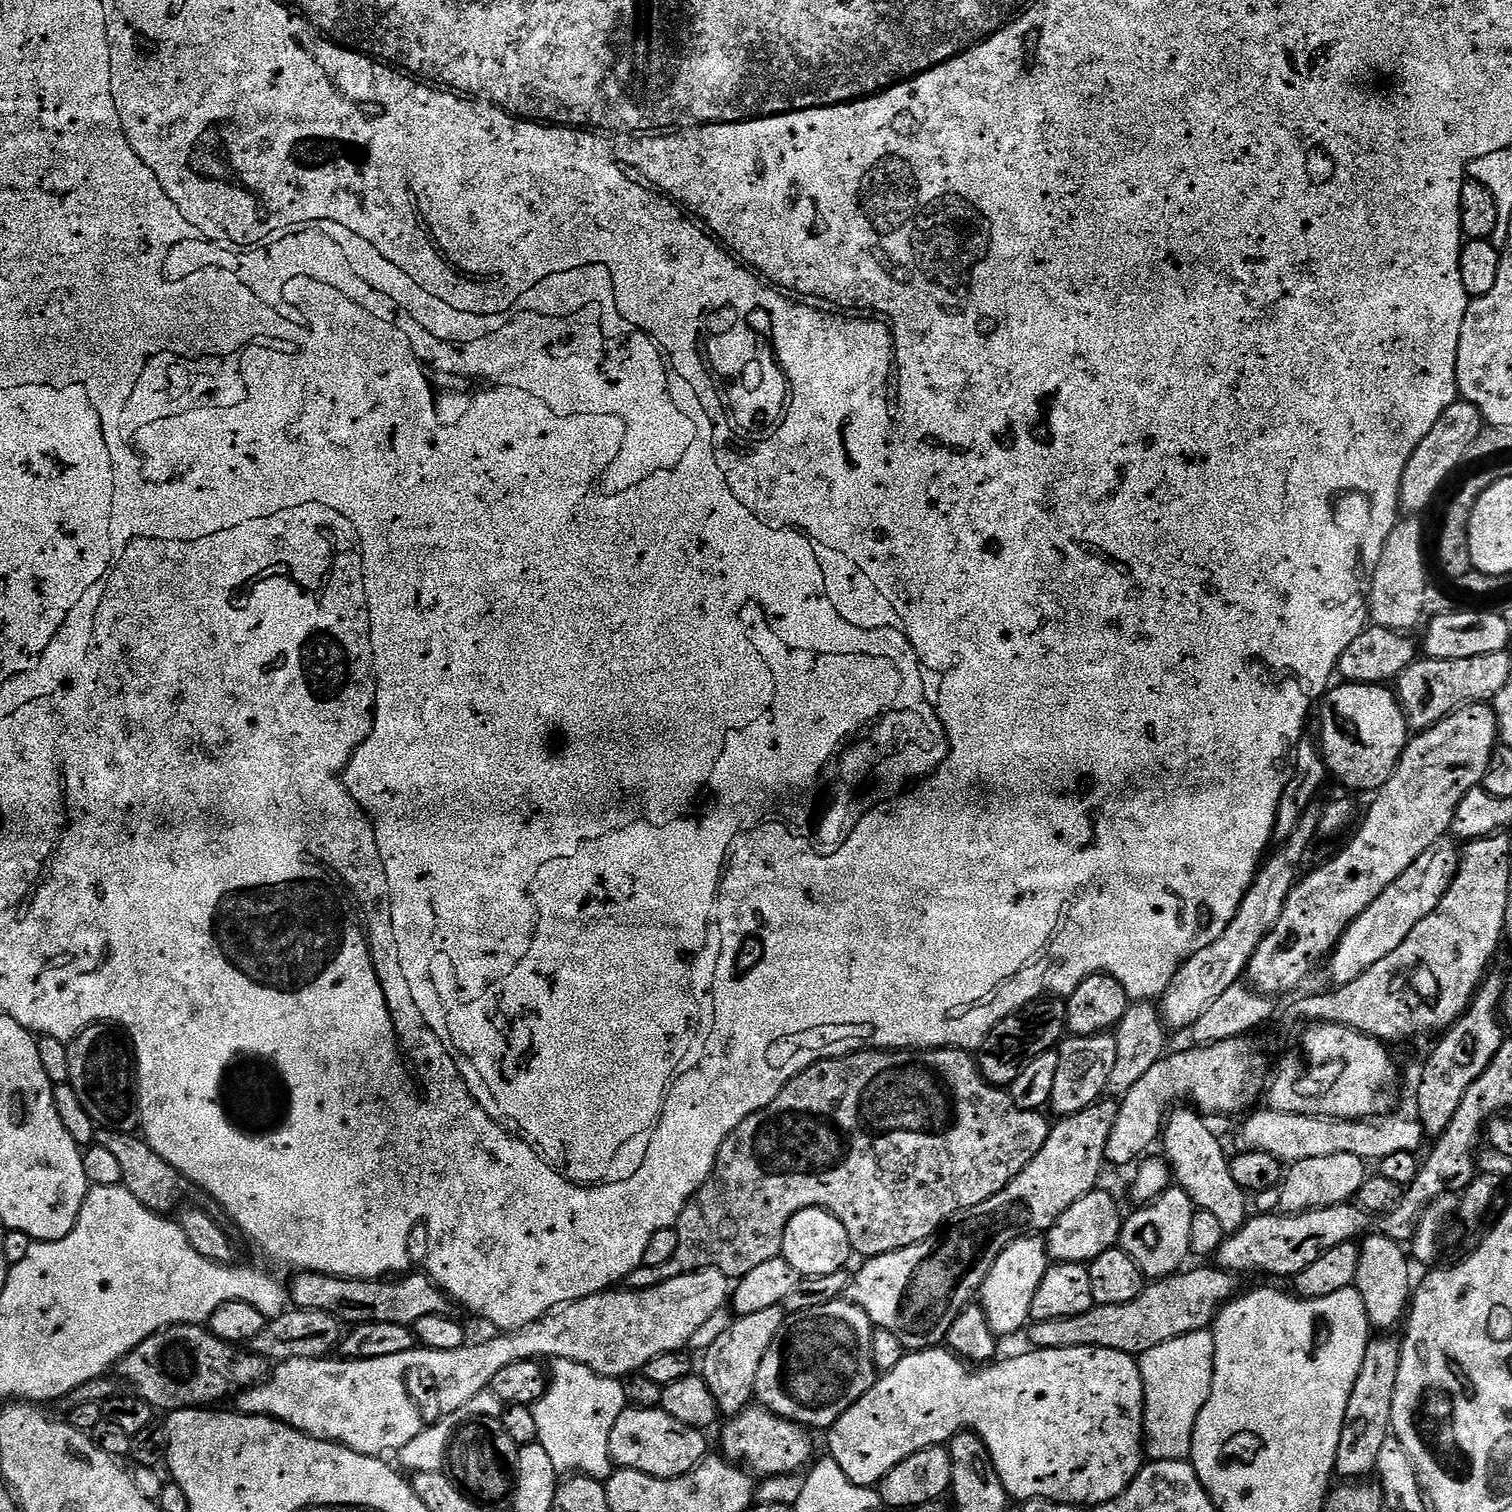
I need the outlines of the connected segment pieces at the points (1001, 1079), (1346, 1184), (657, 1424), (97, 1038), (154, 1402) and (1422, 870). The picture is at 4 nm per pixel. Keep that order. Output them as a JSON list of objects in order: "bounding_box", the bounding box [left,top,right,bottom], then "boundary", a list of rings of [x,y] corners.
[{"bounding_box":[978,998,1068,1086],"boundary":[[[1041,998],[1027,1008],[1021,1008],[994,1026],[992,1033],[980,1043],[978,1063],[980,1073],[993,1086],[1011,1086],[1014,1078],[1038,1054],[1051,1052],[1065,1039],[1068,1026],[1068,1005],[1060,998]]]},{"bounding_box":[1279,1154,1366,1213],"boundary":[[[1333,1154],[1322,1158],[1306,1158],[1293,1163],[1284,1173],[1279,1185],[1281,1190],[1281,1213],[1302,1213],[1316,1208],[1338,1206],[1355,1201],[1366,1179],[1366,1161],[1354,1154]]]},{"bounding_box":[610,1407,709,1480],"boundary":[[[625,1407],[624,1413],[614,1422],[614,1430],[610,1430],[610,1454],[613,1465],[617,1469],[629,1468],[647,1476],[657,1476],[663,1480],[672,1480],[676,1476],[684,1476],[692,1471],[705,1459],[709,1451],[708,1444],[704,1441],[705,1433],[699,1428],[691,1428],[666,1414],[663,1408],[634,1408]]]},{"bounding_box":[67,1022,140,1133],"boundary":[[[105,1022],[88,1025],[67,1048],[67,1083],[76,1091],[83,1115],[100,1124],[96,1126],[101,1129],[135,1133],[140,1126],[140,1093],[134,1052],[129,1041],[111,1023]]]},{"bounding_box":[118,1324,270,1414],"boundary":[[[171,1324],[168,1328],[163,1328],[160,1332],[155,1332],[150,1338],[146,1338],[134,1350],[130,1350],[130,1354],[120,1357],[118,1361],[118,1369],[120,1368],[119,1379],[129,1384],[129,1389],[134,1390],[135,1395],[140,1396],[146,1403],[151,1404],[153,1409],[164,1411],[164,1414],[171,1414],[182,1410],[183,1408],[198,1408],[201,1406],[211,1405],[211,1400],[224,1400],[227,1396],[235,1397],[237,1394],[244,1391],[245,1388],[251,1388],[253,1384],[259,1384],[261,1380],[265,1379],[270,1372],[269,1361],[262,1356],[257,1356],[251,1350],[245,1350],[243,1347],[235,1344],[227,1344],[224,1340],[219,1340],[212,1332],[208,1331],[207,1327],[199,1324]]]},{"bounding_box":[1327,838,1461,985],"boundary":[[[1448,838],[1434,841],[1393,884],[1386,886],[1382,894],[1370,902],[1370,906],[1366,906],[1366,910],[1362,910],[1360,917],[1342,933],[1330,953],[1327,963],[1333,985],[1354,982],[1354,978],[1366,974],[1374,962],[1382,962],[1386,954],[1398,950],[1398,946],[1406,942],[1410,930],[1414,930],[1414,926],[1418,926],[1418,922],[1422,922],[1422,918],[1430,915],[1438,902],[1442,902],[1446,890],[1460,871],[1461,853],[1455,846]]]}]

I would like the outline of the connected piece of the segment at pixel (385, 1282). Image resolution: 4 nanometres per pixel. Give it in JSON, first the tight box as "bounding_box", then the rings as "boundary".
{"bounding_box":[290,1270,454,1326],"boundary":[[[300,1270],[290,1284],[290,1300],[295,1307],[306,1310],[322,1310],[326,1314],[335,1316],[337,1320],[348,1326],[365,1324],[366,1322],[398,1322],[414,1326],[418,1318],[426,1318],[430,1314],[439,1316],[452,1316],[454,1301],[443,1288],[437,1286],[432,1277],[427,1274],[421,1276],[404,1276],[401,1280],[396,1278],[349,1278],[346,1276],[331,1276],[325,1272],[309,1272]]]}

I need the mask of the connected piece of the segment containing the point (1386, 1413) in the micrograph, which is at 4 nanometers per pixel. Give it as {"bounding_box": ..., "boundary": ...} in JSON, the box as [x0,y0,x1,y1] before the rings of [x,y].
{"bounding_box":[1335,1334,1401,1482],"boundary":[[[1392,1334],[1377,1336],[1380,1336],[1377,1340],[1376,1337],[1369,1339],[1362,1370],[1358,1370],[1358,1382],[1354,1382],[1354,1390],[1346,1406],[1342,1438],[1338,1442],[1335,1475],[1344,1476],[1340,1478],[1348,1482],[1356,1482],[1375,1473],[1378,1454],[1382,1451],[1382,1442],[1390,1439],[1392,1399],[1400,1365],[1401,1341],[1397,1337],[1395,1340]]]}

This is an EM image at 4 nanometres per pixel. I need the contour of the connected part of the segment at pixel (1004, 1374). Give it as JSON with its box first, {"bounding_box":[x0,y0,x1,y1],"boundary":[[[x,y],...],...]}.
{"bounding_box":[952,1348,1146,1506],"boundary":[[[1037,1348],[1035,1350],[1027,1350],[1021,1356],[1012,1356],[1009,1360],[1003,1358],[997,1359],[995,1362],[989,1363],[987,1366],[981,1367],[980,1372],[976,1372],[973,1376],[964,1376],[956,1384],[956,1397],[952,1400],[952,1412],[956,1416],[964,1415],[964,1420],[969,1429],[972,1429],[976,1435],[982,1436],[986,1442],[986,1446],[992,1455],[994,1466],[998,1470],[998,1474],[1002,1478],[1002,1486],[1008,1491],[1009,1497],[1013,1501],[1023,1502],[1026,1500],[1057,1500],[1063,1504],[1082,1504],[1085,1506],[1095,1506],[1098,1504],[1105,1504],[1111,1500],[1117,1500],[1120,1495],[1130,1486],[1130,1482],[1134,1482],[1136,1475],[1140,1473],[1141,1468],[1146,1463],[1146,1453],[1144,1450],[1144,1383],[1140,1377],[1139,1363],[1133,1357],[1119,1352],[1118,1350],[1106,1350],[1105,1348]]]}

